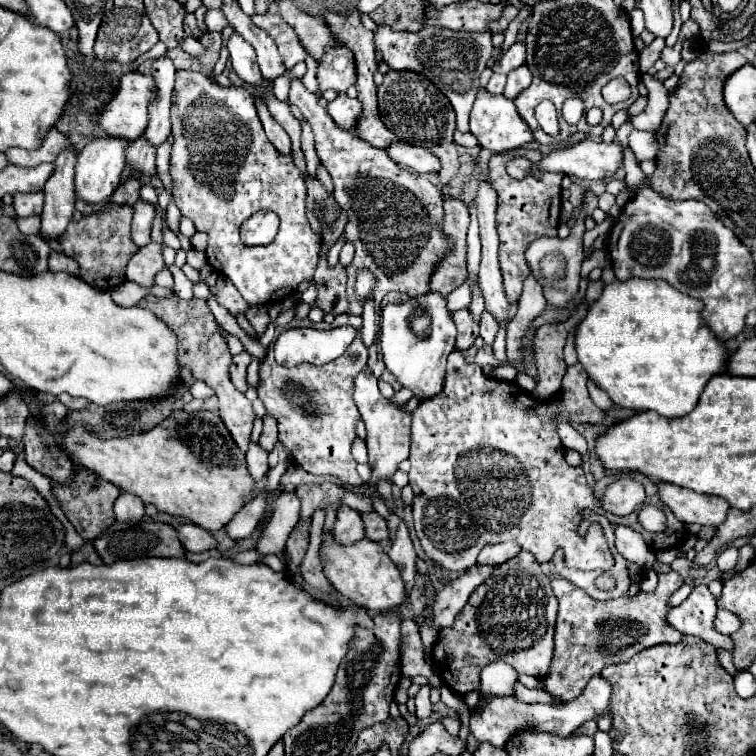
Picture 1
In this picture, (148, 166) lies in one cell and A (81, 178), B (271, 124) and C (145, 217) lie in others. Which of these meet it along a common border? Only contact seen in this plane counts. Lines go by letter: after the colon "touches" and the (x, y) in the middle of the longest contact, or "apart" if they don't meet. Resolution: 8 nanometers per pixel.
A: touches (125, 152)
B: apart
C: apart

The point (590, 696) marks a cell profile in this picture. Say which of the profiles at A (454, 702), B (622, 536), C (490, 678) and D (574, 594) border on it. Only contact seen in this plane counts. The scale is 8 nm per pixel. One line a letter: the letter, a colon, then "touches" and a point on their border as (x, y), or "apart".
A: touches (468, 722)
B: apart
C: touches (501, 696)
D: touches (584, 688)

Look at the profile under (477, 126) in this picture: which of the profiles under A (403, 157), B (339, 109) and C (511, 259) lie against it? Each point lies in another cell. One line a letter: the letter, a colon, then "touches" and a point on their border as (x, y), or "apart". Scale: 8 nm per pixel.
A: apart
B: apart
C: touches (504, 152)

